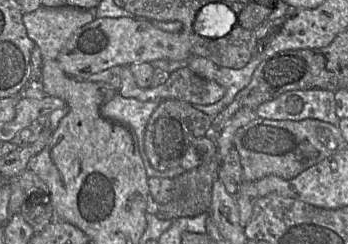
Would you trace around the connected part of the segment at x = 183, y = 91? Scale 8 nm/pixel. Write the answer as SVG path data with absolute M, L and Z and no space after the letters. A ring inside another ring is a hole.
M122 66L121 87L118 91L124 98L139 101L180 100L191 105L211 105L221 100L226 93L215 80L196 75L189 67L180 68L170 74L169 79L155 88L137 85L128 66Z

